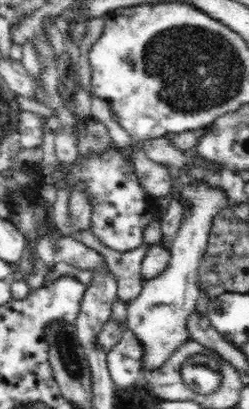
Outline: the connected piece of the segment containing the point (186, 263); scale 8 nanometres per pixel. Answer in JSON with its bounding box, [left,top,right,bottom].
[127,178,229,372]

